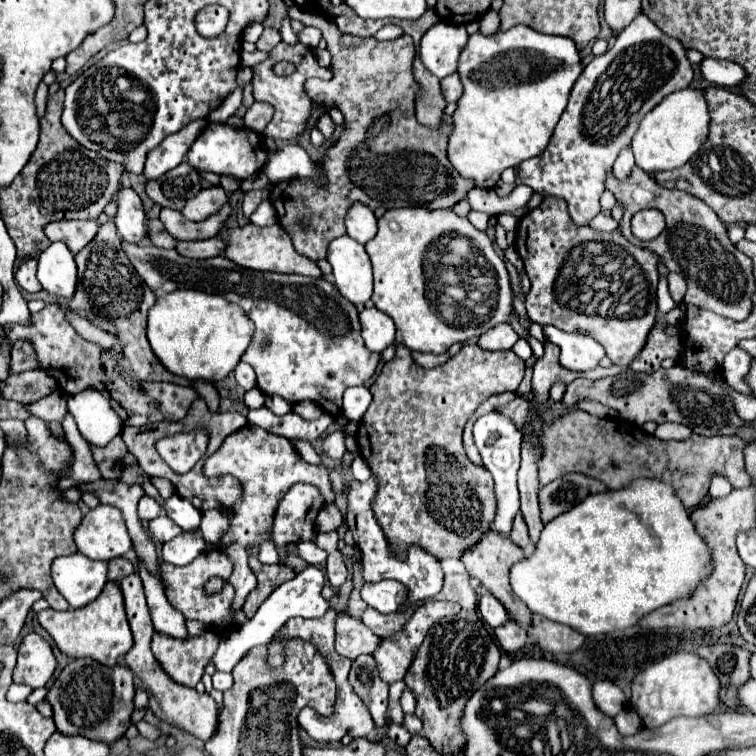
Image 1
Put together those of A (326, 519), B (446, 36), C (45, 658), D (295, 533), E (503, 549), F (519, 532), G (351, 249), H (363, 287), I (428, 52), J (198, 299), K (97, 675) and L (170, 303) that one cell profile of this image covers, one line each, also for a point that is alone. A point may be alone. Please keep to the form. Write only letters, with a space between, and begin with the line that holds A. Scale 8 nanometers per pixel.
A
B I
C
D
E
F
G H
J L
K

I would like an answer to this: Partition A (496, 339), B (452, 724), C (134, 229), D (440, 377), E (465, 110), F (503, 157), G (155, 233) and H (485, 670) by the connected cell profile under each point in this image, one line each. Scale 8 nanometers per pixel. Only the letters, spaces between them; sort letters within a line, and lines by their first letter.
A
B H
C
D
E F
G

